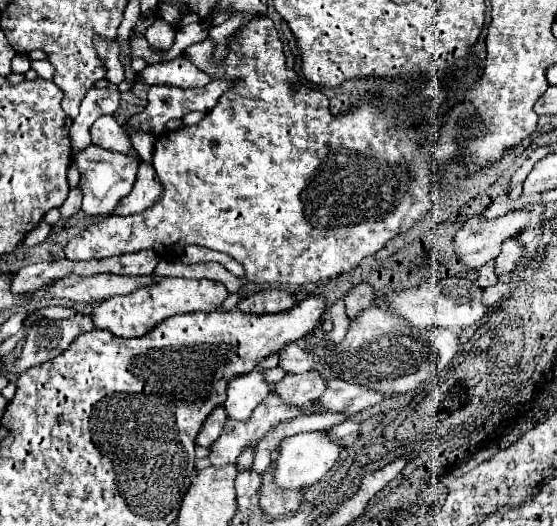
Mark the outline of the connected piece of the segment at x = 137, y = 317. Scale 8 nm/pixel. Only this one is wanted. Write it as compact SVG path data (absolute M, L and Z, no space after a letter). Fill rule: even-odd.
M158 278L156 286L140 288L128 296L114 296L106 302L98 304L92 312L92 320L96 328L110 330L120 338L134 338L152 330L164 318L188 312L214 312L226 298L226 286L216 280L186 280L186 278ZM158 292L162 292L158 296Z

